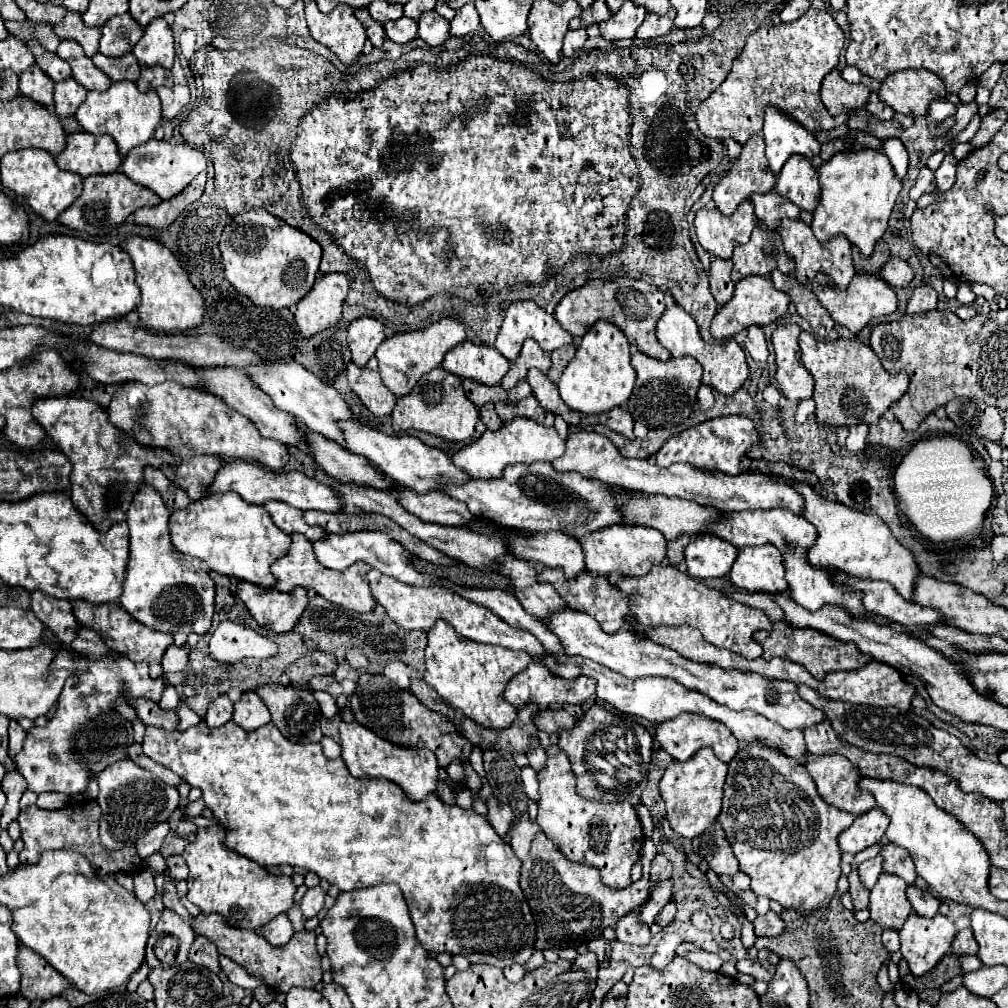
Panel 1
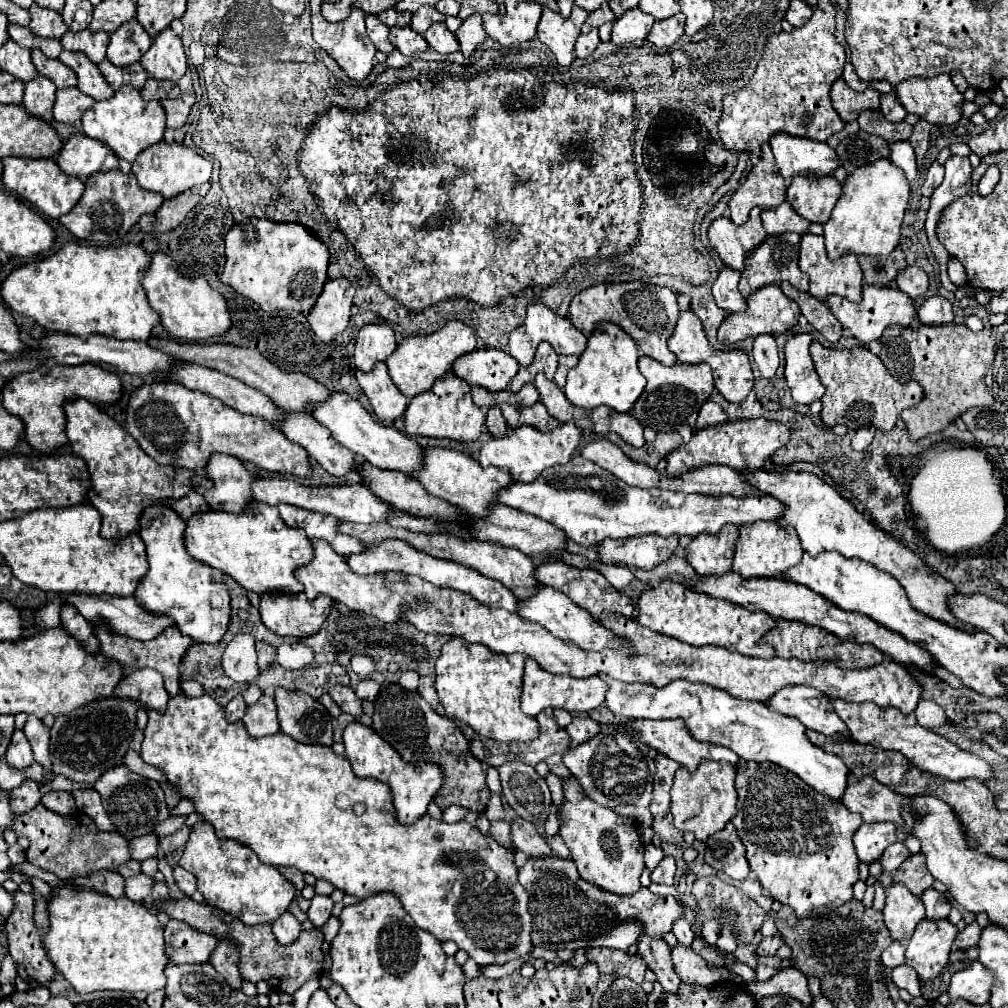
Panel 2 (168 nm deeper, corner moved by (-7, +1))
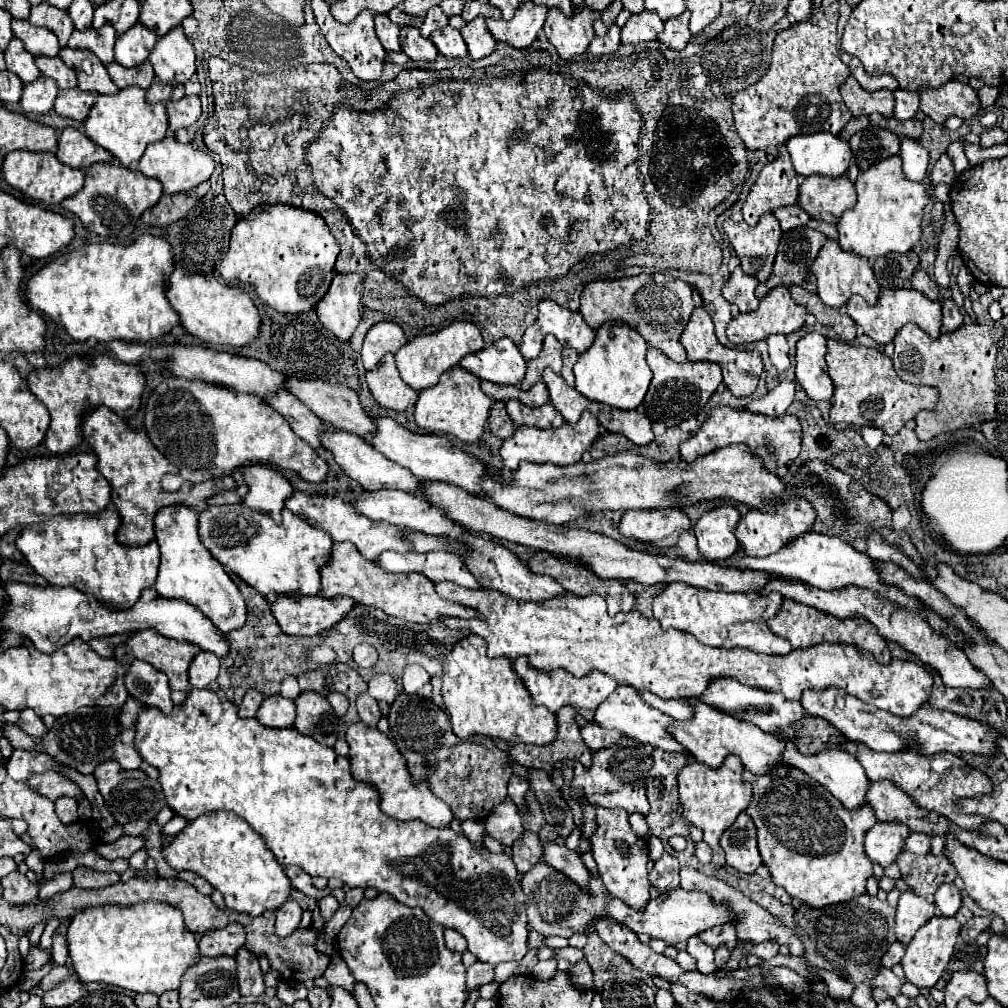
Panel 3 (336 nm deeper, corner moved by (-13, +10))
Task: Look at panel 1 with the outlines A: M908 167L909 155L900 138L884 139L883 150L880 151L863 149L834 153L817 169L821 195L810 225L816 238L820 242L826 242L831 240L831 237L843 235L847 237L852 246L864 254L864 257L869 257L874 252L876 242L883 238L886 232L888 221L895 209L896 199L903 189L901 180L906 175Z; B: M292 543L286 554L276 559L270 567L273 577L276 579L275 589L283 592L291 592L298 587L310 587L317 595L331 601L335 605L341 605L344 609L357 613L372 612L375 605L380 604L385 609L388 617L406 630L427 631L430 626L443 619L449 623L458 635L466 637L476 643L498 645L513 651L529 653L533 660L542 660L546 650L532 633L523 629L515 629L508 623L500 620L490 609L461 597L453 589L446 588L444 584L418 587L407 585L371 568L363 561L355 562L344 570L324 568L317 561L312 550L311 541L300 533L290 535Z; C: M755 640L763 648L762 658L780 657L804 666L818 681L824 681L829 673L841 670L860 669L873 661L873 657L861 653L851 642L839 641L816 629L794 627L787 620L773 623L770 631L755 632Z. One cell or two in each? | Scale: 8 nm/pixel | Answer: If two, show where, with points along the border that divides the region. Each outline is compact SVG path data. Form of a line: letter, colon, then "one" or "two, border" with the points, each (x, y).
A: two, border (883, 150), (892, 170), (900, 180)
B: two, border (371, 568), (364, 575), (364, 578), (376, 604)
C: one

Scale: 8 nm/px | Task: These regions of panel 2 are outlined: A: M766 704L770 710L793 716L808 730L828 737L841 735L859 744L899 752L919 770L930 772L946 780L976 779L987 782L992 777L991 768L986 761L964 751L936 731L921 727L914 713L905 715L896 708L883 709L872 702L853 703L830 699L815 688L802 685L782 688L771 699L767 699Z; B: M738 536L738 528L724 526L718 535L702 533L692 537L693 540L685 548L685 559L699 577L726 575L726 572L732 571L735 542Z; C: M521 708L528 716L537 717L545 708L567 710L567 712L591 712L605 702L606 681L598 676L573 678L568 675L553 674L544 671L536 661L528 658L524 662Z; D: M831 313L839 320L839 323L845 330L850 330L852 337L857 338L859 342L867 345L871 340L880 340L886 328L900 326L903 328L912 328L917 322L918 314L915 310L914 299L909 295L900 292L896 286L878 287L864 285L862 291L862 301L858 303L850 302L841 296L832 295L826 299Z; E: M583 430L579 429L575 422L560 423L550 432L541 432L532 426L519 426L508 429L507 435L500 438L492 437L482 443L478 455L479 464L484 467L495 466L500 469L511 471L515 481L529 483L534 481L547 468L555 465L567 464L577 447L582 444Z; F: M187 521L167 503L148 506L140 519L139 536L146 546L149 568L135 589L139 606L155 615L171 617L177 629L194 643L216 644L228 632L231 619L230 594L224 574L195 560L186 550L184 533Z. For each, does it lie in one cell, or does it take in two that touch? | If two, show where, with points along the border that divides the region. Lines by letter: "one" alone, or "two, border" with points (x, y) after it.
A: two, border (830, 699), (831, 707), (850, 732), (852, 739)
B: one
C: one
D: one
E: one
F: one

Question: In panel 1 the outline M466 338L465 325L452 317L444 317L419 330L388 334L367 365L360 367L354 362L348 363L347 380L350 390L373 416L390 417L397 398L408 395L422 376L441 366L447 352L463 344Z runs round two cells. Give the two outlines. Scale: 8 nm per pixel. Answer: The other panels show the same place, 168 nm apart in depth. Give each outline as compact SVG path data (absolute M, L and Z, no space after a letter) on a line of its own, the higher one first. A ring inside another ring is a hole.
M444 317L419 330L386 335L375 352L383 384L397 398L408 395L422 376L441 366L447 352L463 344L466 338L465 325L452 317Z
M372 356L363 367L354 362L348 363L347 380L350 390L358 396L373 416L377 418L391 416L397 397L383 384L375 356Z

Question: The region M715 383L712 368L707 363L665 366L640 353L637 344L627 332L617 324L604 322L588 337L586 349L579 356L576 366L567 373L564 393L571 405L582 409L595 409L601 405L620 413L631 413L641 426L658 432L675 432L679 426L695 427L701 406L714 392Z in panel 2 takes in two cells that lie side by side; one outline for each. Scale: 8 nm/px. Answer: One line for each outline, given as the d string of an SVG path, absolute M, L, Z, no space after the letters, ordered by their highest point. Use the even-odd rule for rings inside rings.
M598 324L589 335L586 349L580 354L576 366L567 373L565 397L571 405L582 409L591 410L604 405L620 413L631 413L646 385L646 378L638 369L640 355L633 338L617 324Z
M640 355L638 369L646 378L644 392L633 405L631 415L641 423L641 426L653 428L658 432L675 432L679 426L695 427L701 406L711 397L715 389L712 368L707 363L682 364L665 366L649 358Z

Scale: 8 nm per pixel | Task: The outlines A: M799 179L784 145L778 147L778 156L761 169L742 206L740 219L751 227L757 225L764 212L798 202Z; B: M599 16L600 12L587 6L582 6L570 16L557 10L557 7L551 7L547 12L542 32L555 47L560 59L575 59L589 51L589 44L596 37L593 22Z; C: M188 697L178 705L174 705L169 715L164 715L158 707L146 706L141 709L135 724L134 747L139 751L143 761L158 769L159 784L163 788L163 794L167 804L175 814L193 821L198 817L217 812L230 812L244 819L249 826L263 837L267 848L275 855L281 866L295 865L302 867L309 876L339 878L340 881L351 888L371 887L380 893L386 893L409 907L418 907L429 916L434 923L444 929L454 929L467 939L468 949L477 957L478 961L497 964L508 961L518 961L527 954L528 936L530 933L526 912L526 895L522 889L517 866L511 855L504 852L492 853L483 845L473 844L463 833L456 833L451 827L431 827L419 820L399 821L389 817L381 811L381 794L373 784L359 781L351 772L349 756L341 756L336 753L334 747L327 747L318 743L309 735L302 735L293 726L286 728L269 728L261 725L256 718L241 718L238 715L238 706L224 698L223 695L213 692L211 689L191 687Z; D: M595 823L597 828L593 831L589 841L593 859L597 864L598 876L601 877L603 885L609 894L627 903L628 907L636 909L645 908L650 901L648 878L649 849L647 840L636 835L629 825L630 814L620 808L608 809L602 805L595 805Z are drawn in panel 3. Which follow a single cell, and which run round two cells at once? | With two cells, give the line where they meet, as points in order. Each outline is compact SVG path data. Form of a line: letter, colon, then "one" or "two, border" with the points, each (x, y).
A: one
B: one
C: one
D: one

